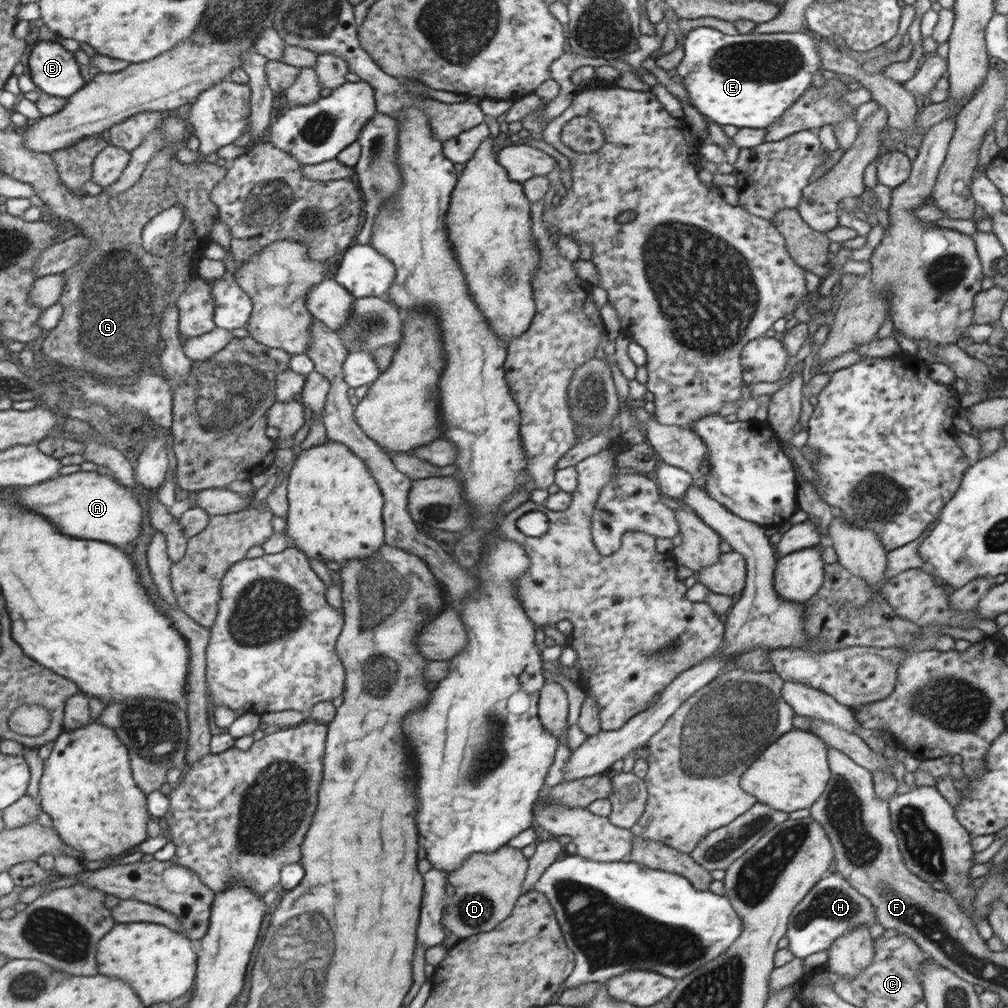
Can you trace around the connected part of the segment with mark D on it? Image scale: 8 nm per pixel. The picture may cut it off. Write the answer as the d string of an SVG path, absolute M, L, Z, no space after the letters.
M502 846L493 854L472 854L453 873L446 875L446 882L453 886L453 896L442 910L442 928L459 940L495 929L510 916L513 904L517 904L525 870L527 860L521 856L518 848Z

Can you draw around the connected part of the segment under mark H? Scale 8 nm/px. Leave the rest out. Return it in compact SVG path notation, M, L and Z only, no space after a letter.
M829 871L829 875L822 876L792 908L789 922L786 922L787 948L794 957L804 959L810 954L827 951L836 938L854 926L870 925L875 921L875 910L870 899L859 894L839 873Z

